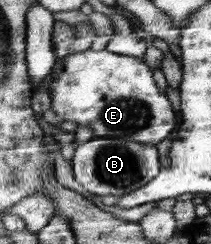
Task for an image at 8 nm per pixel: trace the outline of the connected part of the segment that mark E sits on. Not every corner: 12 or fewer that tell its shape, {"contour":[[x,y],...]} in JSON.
{"contour":[[140,58],[57,61],[50,108],[96,138],[156,146],[178,113]]}

